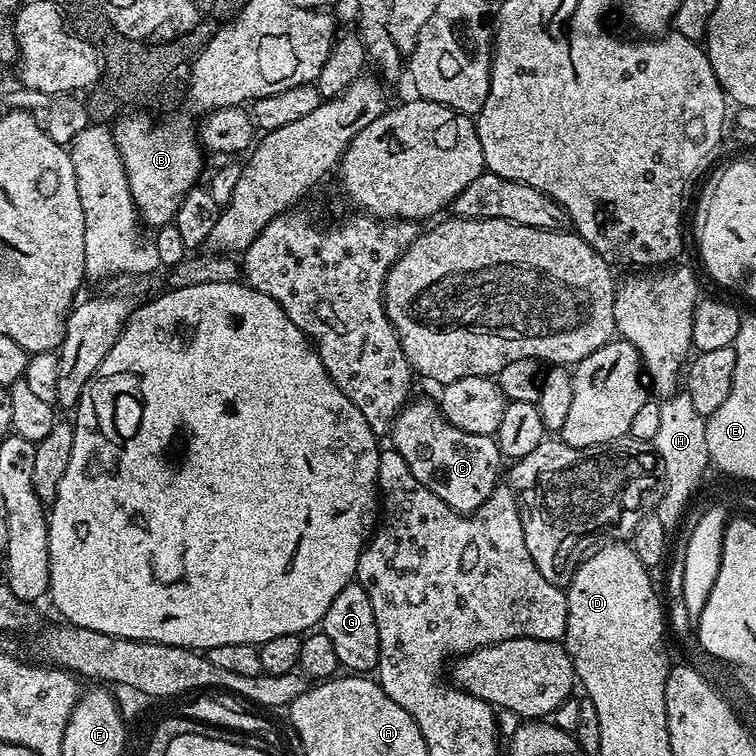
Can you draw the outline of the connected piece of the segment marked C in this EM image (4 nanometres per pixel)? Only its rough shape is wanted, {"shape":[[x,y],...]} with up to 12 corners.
{"shape":[[439,403],[405,404],[390,444],[455,512],[496,491],[495,435],[458,430]]}

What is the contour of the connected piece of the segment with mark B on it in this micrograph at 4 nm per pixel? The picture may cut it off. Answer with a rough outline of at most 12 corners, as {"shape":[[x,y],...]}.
{"shape":[[132,119],[111,129],[139,219],[173,223],[197,187],[190,131]]}

